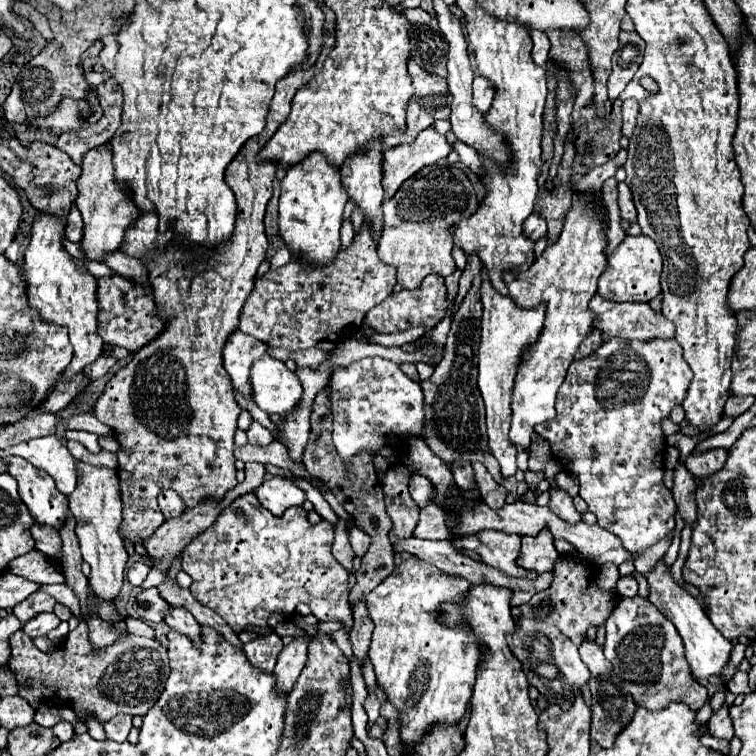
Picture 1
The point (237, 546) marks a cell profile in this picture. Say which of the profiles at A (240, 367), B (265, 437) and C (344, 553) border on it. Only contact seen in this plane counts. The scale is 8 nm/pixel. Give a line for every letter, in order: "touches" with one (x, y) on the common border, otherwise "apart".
A: apart
B: apart
C: touches (335, 556)

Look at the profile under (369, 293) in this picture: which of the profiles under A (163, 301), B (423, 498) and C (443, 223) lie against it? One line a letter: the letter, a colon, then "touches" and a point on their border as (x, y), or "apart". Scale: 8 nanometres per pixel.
A: touches (245, 302)
B: apart
C: touches (386, 263)

